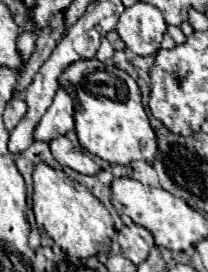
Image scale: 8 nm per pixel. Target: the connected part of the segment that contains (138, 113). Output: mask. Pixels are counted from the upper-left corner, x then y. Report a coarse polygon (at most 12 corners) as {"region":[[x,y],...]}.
{"region":[[78,60],[74,130],[112,164],[158,146],[140,88],[112,60]]}

